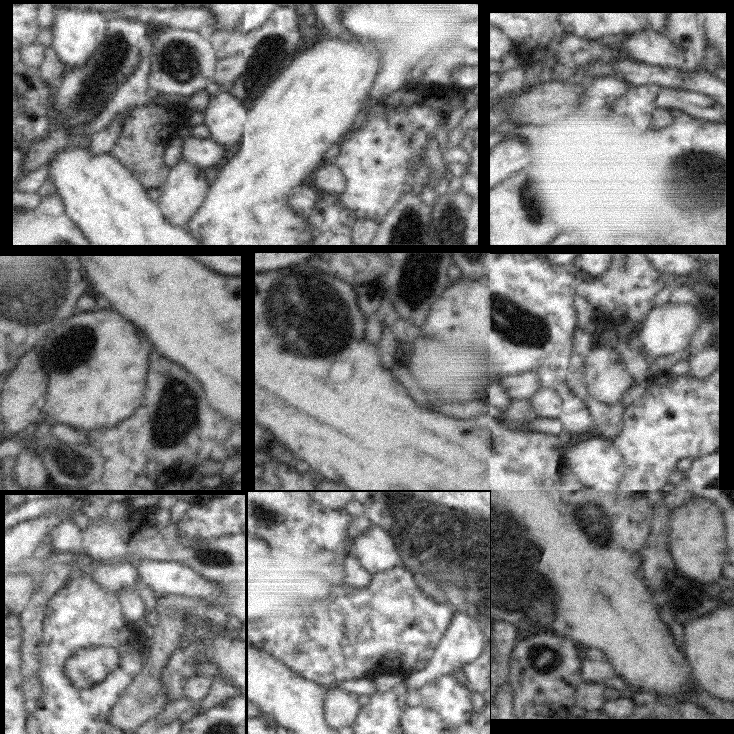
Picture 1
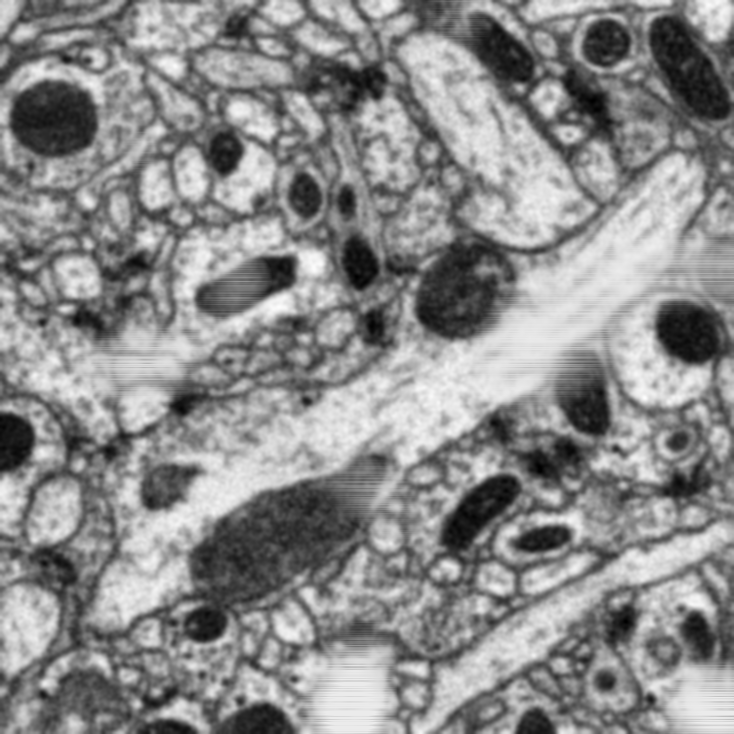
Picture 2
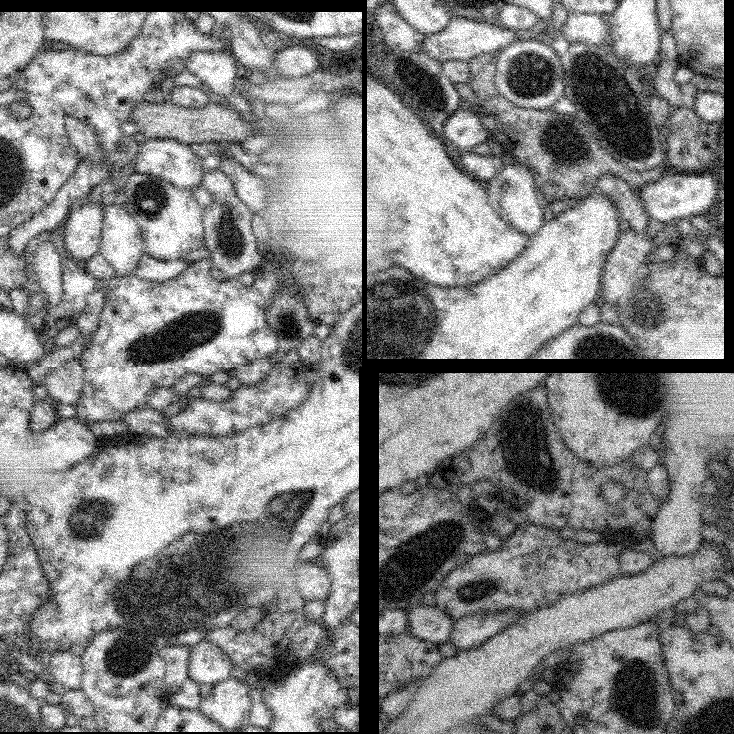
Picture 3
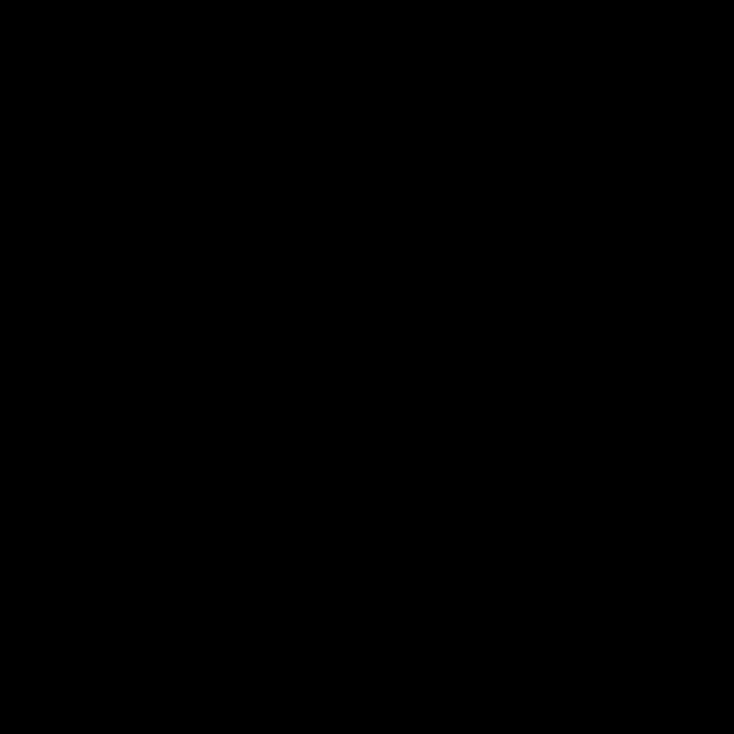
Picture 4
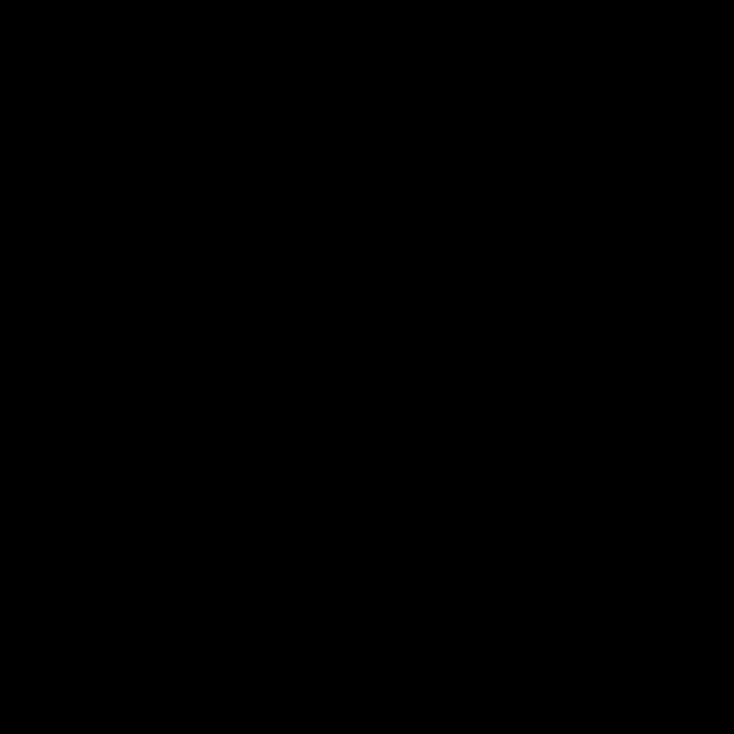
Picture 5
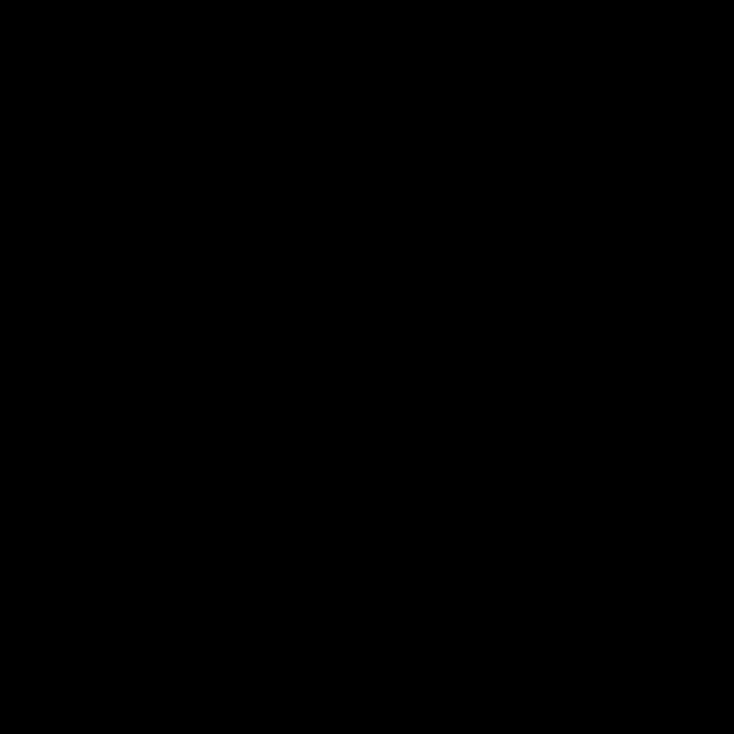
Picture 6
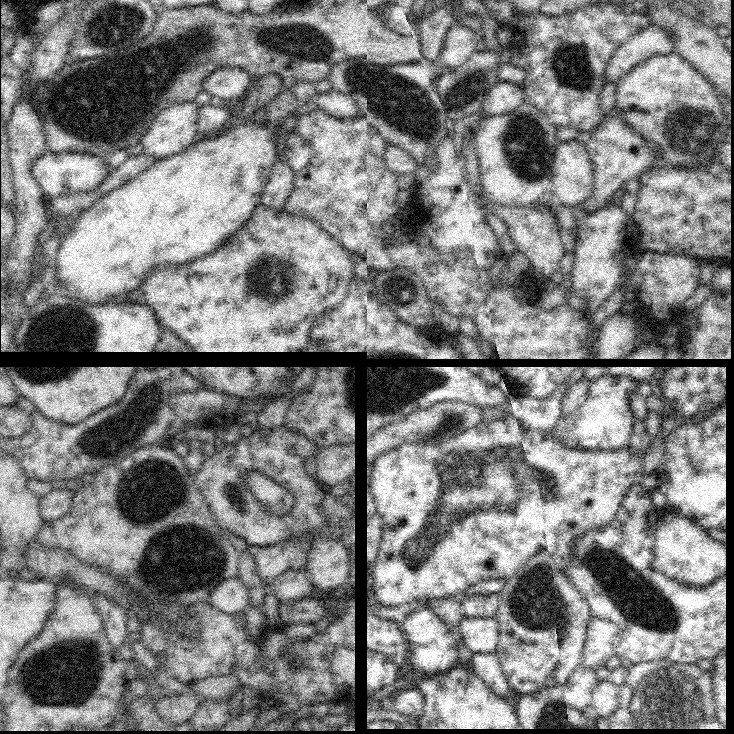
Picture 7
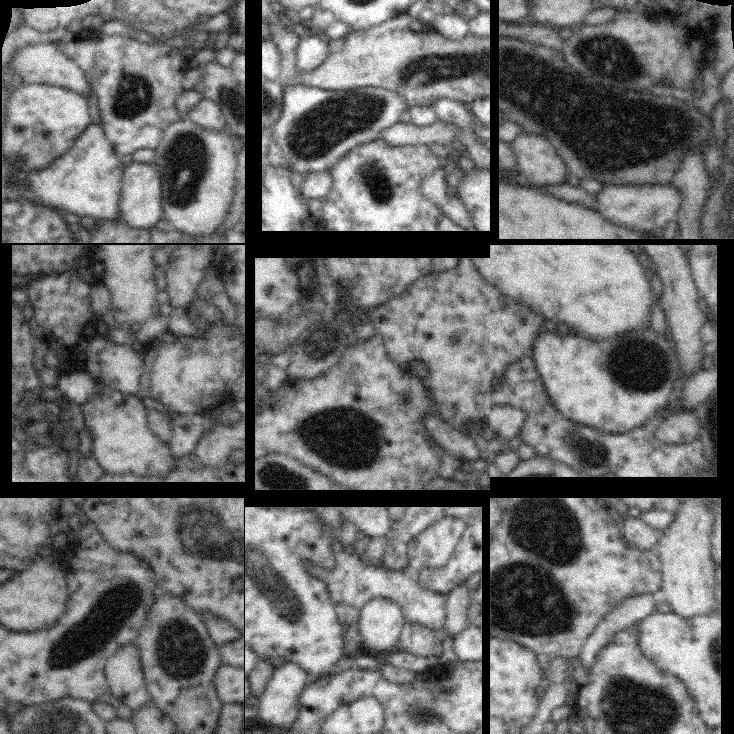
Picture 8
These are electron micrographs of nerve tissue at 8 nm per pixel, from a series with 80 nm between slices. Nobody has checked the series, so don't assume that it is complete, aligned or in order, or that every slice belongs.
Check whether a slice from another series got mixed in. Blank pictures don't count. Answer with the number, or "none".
none

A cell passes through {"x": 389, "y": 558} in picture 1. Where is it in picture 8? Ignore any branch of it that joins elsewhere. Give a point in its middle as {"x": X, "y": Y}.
{"x": 381, "y": 622}

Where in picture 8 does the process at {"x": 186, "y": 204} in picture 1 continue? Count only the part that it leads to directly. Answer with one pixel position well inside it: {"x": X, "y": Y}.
{"x": 537, "y": 160}

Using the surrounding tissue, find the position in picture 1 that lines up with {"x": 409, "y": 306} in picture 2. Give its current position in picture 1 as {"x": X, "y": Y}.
{"x": 363, "y": 333}

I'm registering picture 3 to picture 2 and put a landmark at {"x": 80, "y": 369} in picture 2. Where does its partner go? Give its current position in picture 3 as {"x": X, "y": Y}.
{"x": 3, "y": 406}

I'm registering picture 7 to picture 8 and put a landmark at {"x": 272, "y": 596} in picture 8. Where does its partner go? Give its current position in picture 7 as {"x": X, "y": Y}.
{"x": 437, "y": 539}

